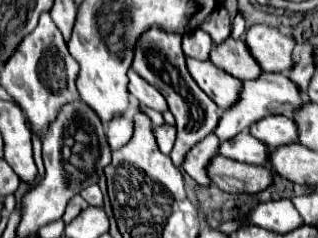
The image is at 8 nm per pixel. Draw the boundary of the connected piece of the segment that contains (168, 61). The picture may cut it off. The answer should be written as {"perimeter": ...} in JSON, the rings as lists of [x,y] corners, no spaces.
{"perimeter":[[[157,25],[149,27],[137,39],[135,57],[133,57],[131,67],[145,81],[153,83],[153,87],[157,87],[165,95],[165,99],[169,103],[169,111],[175,115],[175,121],[177,121],[177,143],[171,151],[171,159],[177,167],[181,167],[189,149],[193,145],[197,145],[201,139],[205,139],[217,127],[219,107],[201,91],[201,87],[189,75],[187,65],[185,65],[185,55],[183,55],[183,49],[181,49],[181,35],[179,33],[167,33]]]}

